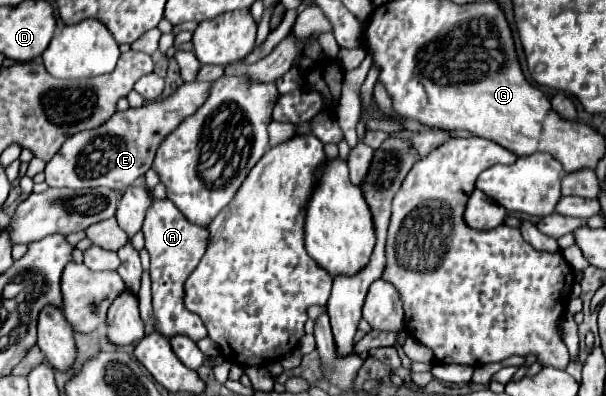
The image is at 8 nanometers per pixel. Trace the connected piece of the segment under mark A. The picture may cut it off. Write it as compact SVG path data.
M146 186L152 198L152 206L148 208L142 232L146 238L146 250L150 254L150 278L152 278L152 312L156 318L156 332L166 338L176 334L188 334L192 340L200 340L206 336L204 324L196 314L192 314L184 306L184 282L198 266L200 258L208 248L208 230L196 224L190 224L184 214L170 200L156 200L152 190Z

